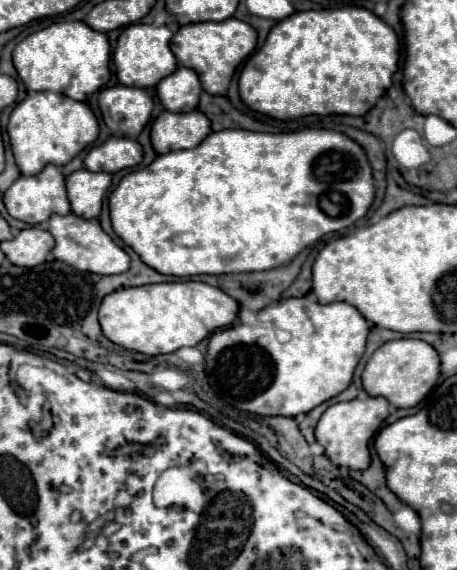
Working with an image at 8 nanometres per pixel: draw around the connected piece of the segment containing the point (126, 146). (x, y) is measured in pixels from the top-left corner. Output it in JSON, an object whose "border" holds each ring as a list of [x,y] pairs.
{"border":[[[110,137],[100,147],[92,147],[84,159],[86,169],[116,173],[126,167],[136,167],[142,163],[144,151],[136,139]]]}

